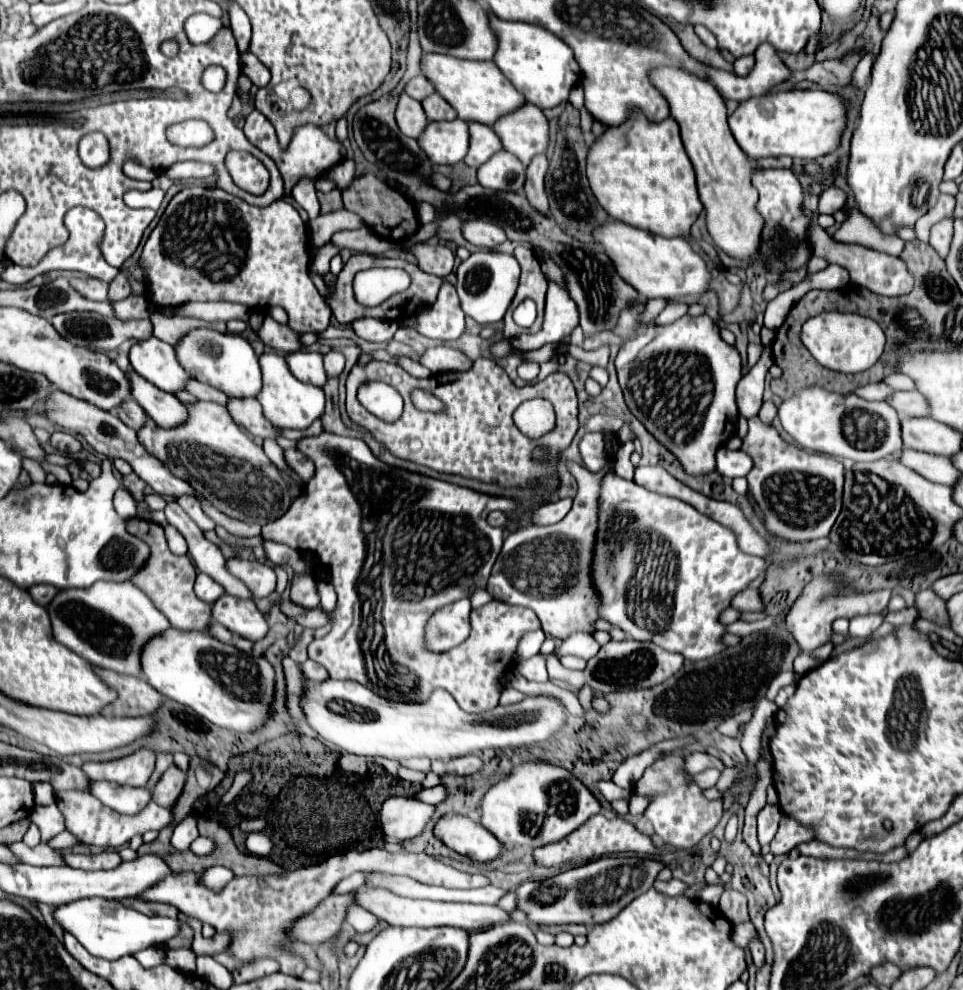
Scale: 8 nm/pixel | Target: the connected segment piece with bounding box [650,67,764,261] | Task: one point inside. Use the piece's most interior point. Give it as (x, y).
(723, 171)

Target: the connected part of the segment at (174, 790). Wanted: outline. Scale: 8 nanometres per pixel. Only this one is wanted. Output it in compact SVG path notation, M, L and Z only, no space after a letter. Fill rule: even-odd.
M174 763L168 767L168 771L158 779L158 783L154 785L152 789L152 801L156 801L158 805L170 809L178 795L182 793L182 787L184 787L184 781L186 781L186 773L180 771Z

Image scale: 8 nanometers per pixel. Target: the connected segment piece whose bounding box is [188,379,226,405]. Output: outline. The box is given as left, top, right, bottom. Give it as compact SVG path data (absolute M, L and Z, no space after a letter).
M192 379L192 383L188 383L188 393L196 395L196 397L202 399L202 401L216 401L216 403L226 405L226 395L224 395L222 391L214 389L214 387L210 387L210 385L204 385L204 383L196 381L196 379Z

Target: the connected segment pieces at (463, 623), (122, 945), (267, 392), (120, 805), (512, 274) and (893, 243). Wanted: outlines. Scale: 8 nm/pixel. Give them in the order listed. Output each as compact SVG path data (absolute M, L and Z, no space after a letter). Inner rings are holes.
M460 599L452 605L438 609L426 623L424 645L428 651L444 653L460 645L470 635L470 601Z
M78 899L66 905L60 905L54 911L54 921L74 935L86 949L88 953L100 957L100 959L120 959L124 955L132 955L136 951L148 949L156 943L166 943L172 939L178 931L178 921L170 917L148 917L140 915L138 911L132 911L130 907L124 907L120 901L114 899Z
M278 353L260 355L260 369L264 387L256 397L262 405L264 417L268 417L276 427L288 429L308 429L314 419L324 413L324 391L320 387L312 387L310 383L300 383L286 367L286 361Z
M90 781L90 783L92 787L88 789L96 799L100 799L106 807L126 815L138 813L150 801L148 789L134 789L118 783L108 783L108 781Z
M476 251L466 261L462 261L456 269L458 275L458 297L462 303L462 311L476 319L478 323L498 323L502 321L514 293L518 287L520 265L514 255L500 251Z
M850 207L850 217L842 223L842 227L834 235L836 241L854 239L854 243L864 243L866 247L890 255L898 255L898 251L904 249L904 241L896 235L886 235L880 231L880 227L866 215L862 215L858 209Z

